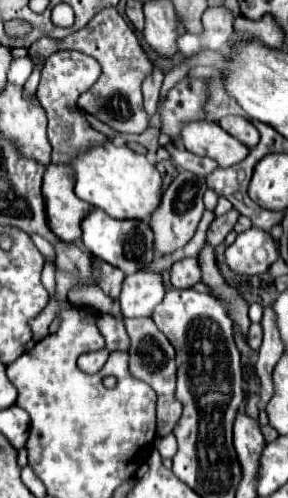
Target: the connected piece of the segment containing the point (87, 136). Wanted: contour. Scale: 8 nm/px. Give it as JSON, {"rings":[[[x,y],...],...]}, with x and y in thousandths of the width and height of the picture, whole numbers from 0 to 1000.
{"rings":[[[219,100],[184,108],[149,141],[142,141],[142,165],[128,181],[128,197],[163,225],[170,237],[170,285],[184,293],[184,317],[177,325],[191,329],[240,329],[240,317],[253,317],[253,301],[274,301],[281,293],[309,293],[309,285],[358,285],[365,273],[309,253],[295,233],[267,221],[267,197],[288,181],[309,181],[323,165],[344,157],[351,133],[330,116],[295,112],[281,104],[253,100]]]}

